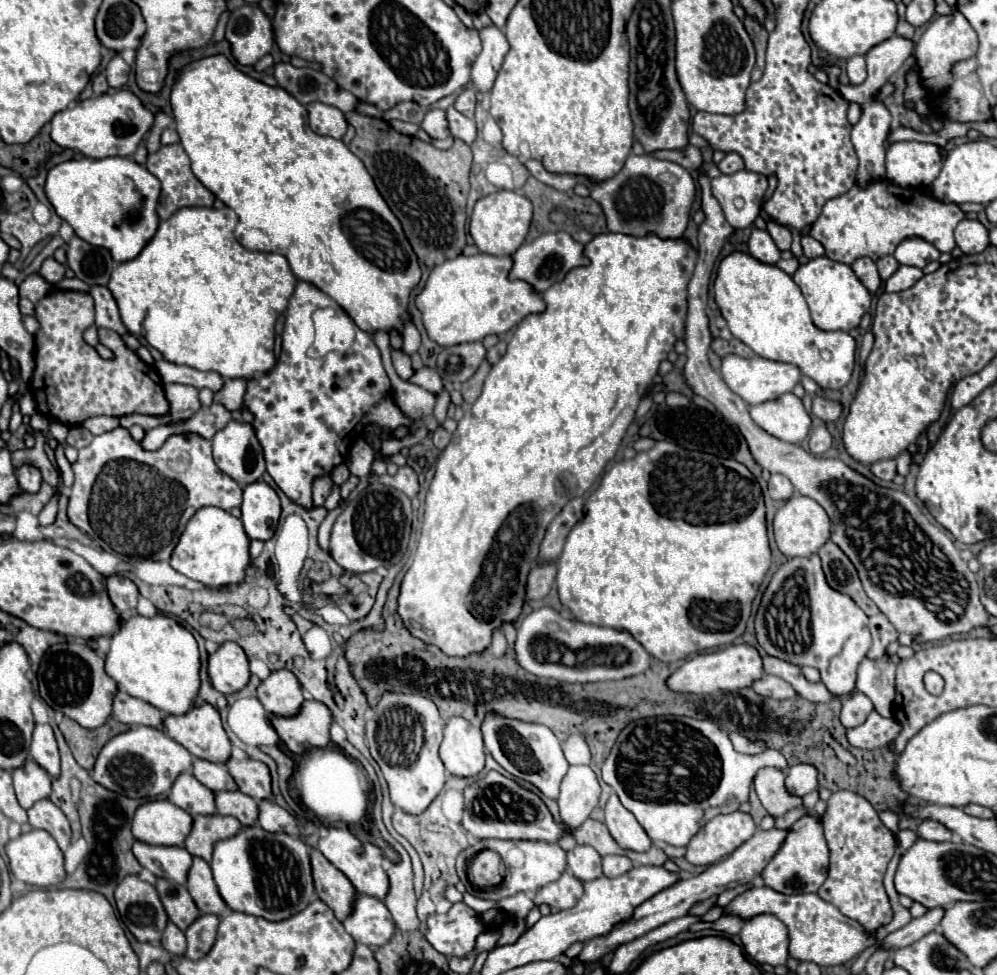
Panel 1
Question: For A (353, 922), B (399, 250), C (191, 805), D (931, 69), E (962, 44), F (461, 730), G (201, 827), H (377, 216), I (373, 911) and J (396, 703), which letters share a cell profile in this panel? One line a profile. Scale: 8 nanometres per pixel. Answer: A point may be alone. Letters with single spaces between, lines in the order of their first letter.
A I
B H
C
D E
F
G
J

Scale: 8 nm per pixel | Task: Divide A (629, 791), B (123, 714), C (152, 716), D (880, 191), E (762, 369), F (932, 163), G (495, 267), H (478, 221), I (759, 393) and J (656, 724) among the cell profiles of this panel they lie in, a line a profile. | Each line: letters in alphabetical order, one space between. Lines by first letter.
A J
B C
D
E I
F
G
H

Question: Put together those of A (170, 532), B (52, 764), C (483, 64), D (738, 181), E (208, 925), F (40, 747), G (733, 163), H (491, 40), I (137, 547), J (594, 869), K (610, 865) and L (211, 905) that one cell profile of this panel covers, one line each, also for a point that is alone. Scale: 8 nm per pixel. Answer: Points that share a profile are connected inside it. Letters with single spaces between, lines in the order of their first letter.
A I
B F
C H
D
E
G
J
K
L

